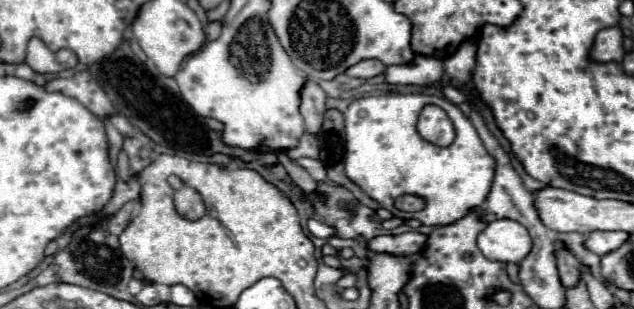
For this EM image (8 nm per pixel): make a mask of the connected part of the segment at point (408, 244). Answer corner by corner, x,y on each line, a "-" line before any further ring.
408,231
402,235
374,237
368,243
368,247
372,253
388,253
388,255
396,255
396,257
414,257
416,253
420,253
426,239
428,237
422,235
420,231

